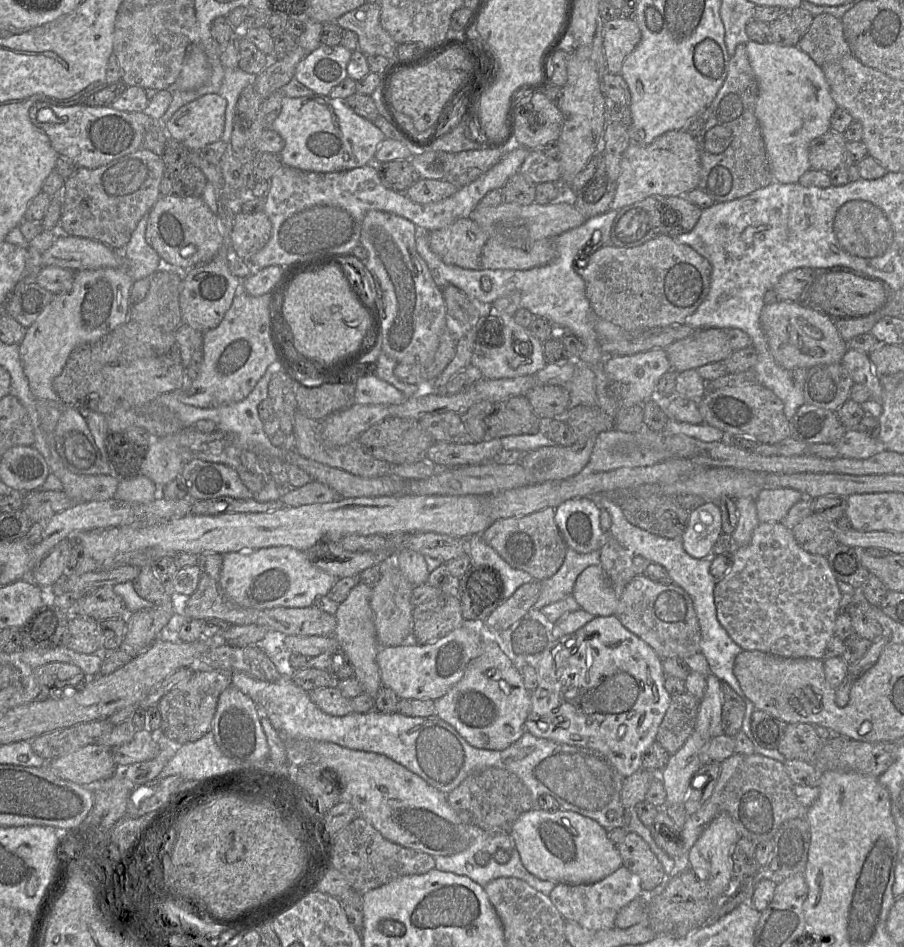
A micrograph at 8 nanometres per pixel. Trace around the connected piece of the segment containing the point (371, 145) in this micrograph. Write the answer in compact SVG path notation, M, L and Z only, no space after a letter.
M312 94L303 97L283 97L281 112L278 117L273 121L271 127L275 130L284 140L285 145L282 151L279 153L280 159L284 166L290 166L298 168L304 171L314 172L340 172L351 170L357 167L364 166L368 163L374 162L374 155L378 148L378 145L386 138L383 132L374 125L374 123L366 118L356 114L348 105L346 105L344 99L333 99L328 95Z

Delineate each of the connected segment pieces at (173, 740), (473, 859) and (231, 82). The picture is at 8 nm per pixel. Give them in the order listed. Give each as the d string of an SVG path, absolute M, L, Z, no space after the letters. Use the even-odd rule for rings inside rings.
M225 670L198 671L170 690L158 702L161 725L156 736L170 745L182 745L200 739L211 730L220 694L231 686L232 673Z
M481 831L464 851L451 856L434 857L437 870L466 876L482 887L485 887L489 882L497 878L517 878L523 880L542 894L549 896L556 886L553 882L540 880L524 868L519 852L515 849L515 842L510 834L489 834ZM498 849L512 851L511 858L506 864L499 864L495 860L494 855Z
M240 68L225 69L225 74L218 94L223 97L226 102L225 109L225 125L221 139L230 144L233 117L237 100L241 91L248 85L254 85L256 75L246 73Z

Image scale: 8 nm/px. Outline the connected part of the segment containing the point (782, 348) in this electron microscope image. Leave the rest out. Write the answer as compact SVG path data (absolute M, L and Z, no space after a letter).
M806 301L766 303L760 314L760 324L775 362L790 371L840 363L848 350L847 342L839 335L834 319L806 304Z

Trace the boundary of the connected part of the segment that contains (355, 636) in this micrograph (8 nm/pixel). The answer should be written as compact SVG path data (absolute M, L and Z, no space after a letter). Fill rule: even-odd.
M363 583L357 584L345 601L339 604L335 614L337 626L333 636L336 638L339 648L348 656L354 670L354 676L358 680L362 691L375 698L382 686L380 670L376 662L379 652L374 614L370 605L372 588Z

